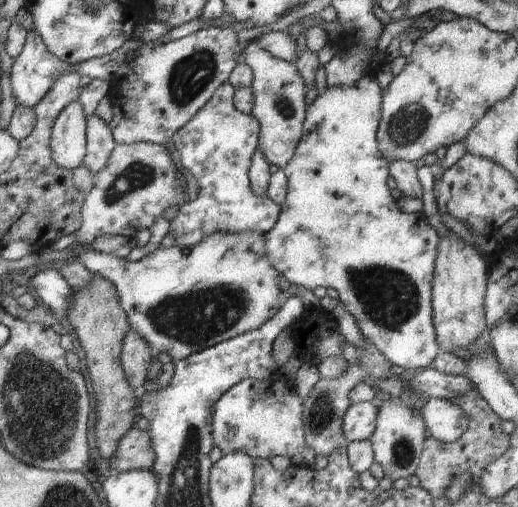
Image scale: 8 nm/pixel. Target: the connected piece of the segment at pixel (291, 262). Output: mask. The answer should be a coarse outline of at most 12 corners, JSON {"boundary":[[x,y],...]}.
{"boundary":[[367,74],[307,106],[266,233],[399,371],[440,352],[438,245],[405,212]]}

